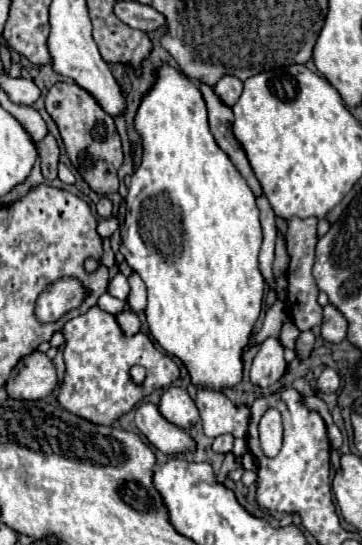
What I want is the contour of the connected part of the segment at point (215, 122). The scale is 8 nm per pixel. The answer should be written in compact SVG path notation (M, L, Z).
M197 84L197 86L201 90L201 94L203 94L207 110L209 110L209 126L211 126L215 142L219 144L221 150L227 152L227 156L233 160L233 164L239 170L239 174L247 180L249 188L259 198L263 194L263 190L261 190L257 178L255 178L255 174L253 174L253 170L249 166L249 160L245 156L243 146L239 144L239 140L233 136L233 130L231 130L231 124L233 124L233 112L231 112L231 108L227 108L217 98L217 94L213 92L211 86L207 86L207 84Z

